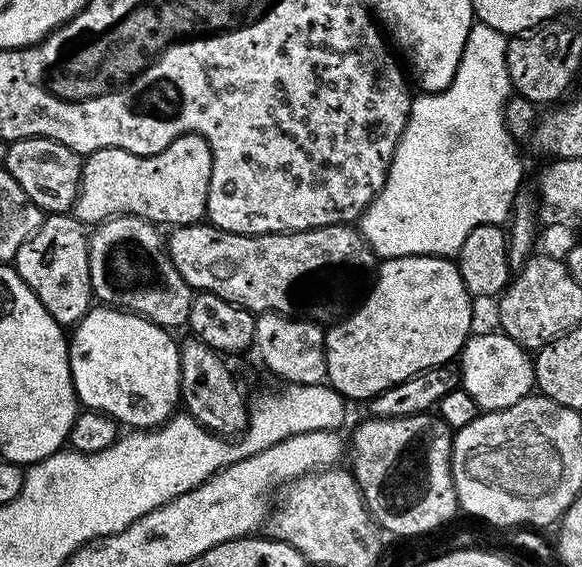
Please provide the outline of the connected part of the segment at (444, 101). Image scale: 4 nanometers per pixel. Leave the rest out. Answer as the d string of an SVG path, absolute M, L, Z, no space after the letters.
M482 24L472 25L469 32L469 40L465 40L465 52L461 52L461 64L457 64L457 72L449 84L436 94L423 94L421 100L412 101L411 111L405 124L405 132L401 132L401 140L395 149L395 155L391 161L391 167L387 173L385 184L381 192L367 206L367 211L357 220L357 229L363 239L370 244L376 259L400 258L401 256L417 256L418 254L437 254L440 256L458 255L461 244L473 228L478 226L498 226L506 223L511 217L511 206L515 203L515 195L520 193L523 182L523 162L515 151L516 139L512 138L511 131L507 128L507 121L503 115L503 107L507 105L508 98L512 97L513 91L506 67L506 46L508 39L501 32Z

